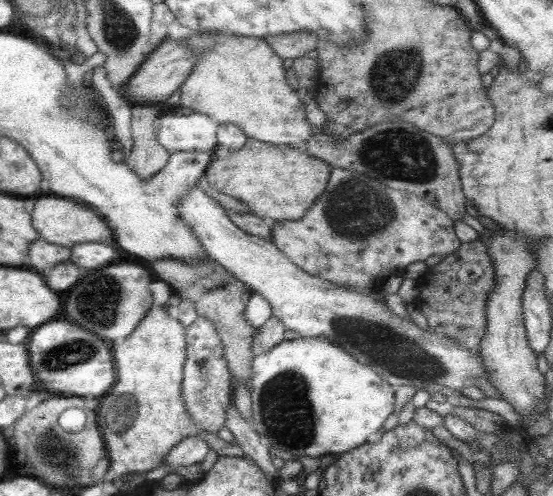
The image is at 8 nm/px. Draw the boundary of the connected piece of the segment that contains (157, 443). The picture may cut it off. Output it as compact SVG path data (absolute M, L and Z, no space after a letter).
M150 305L124 340L109 344L115 380L96 411L98 427L108 460L120 461L130 474L146 473L164 463L166 453L185 437L214 437L200 432L188 416L180 395L182 365L185 359L185 328L168 316L162 306Z

